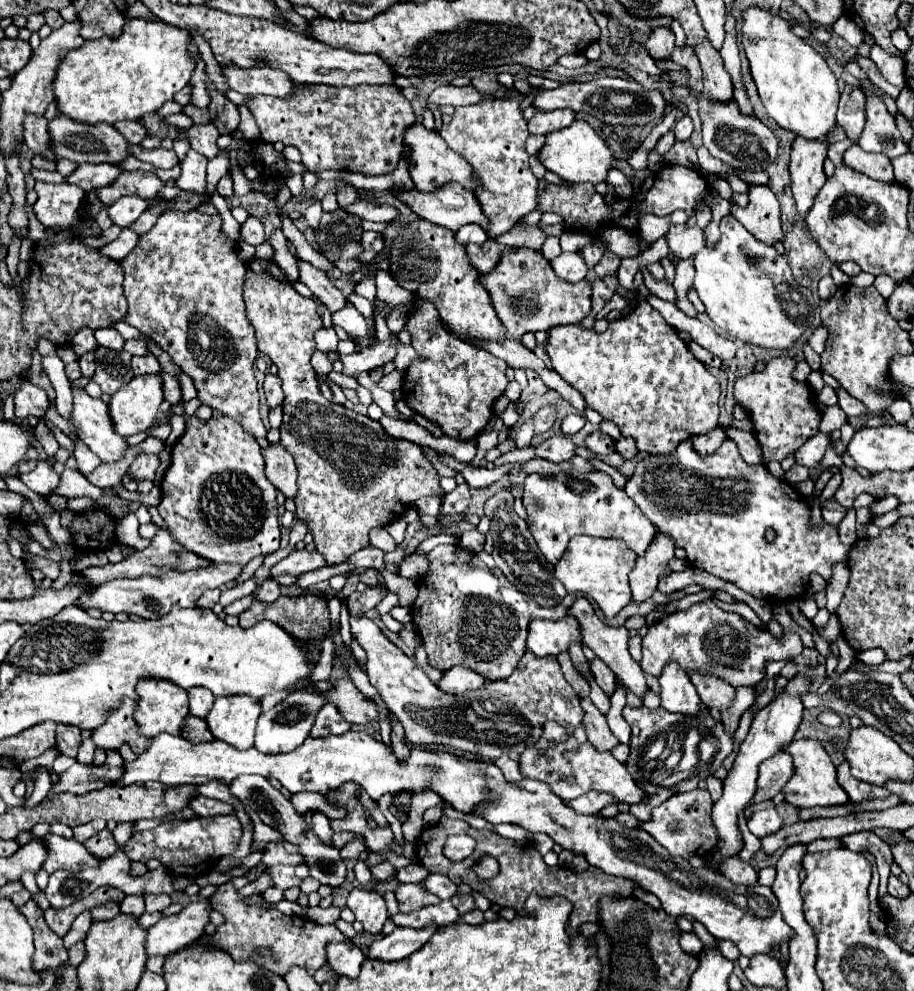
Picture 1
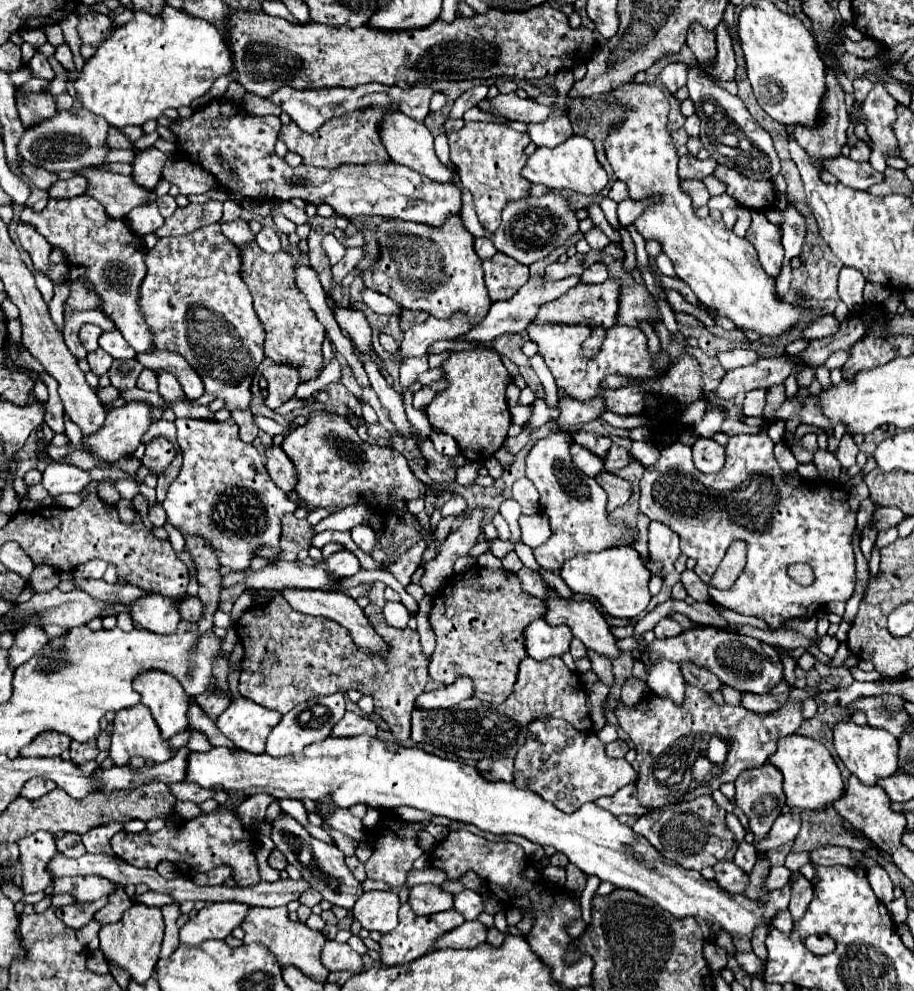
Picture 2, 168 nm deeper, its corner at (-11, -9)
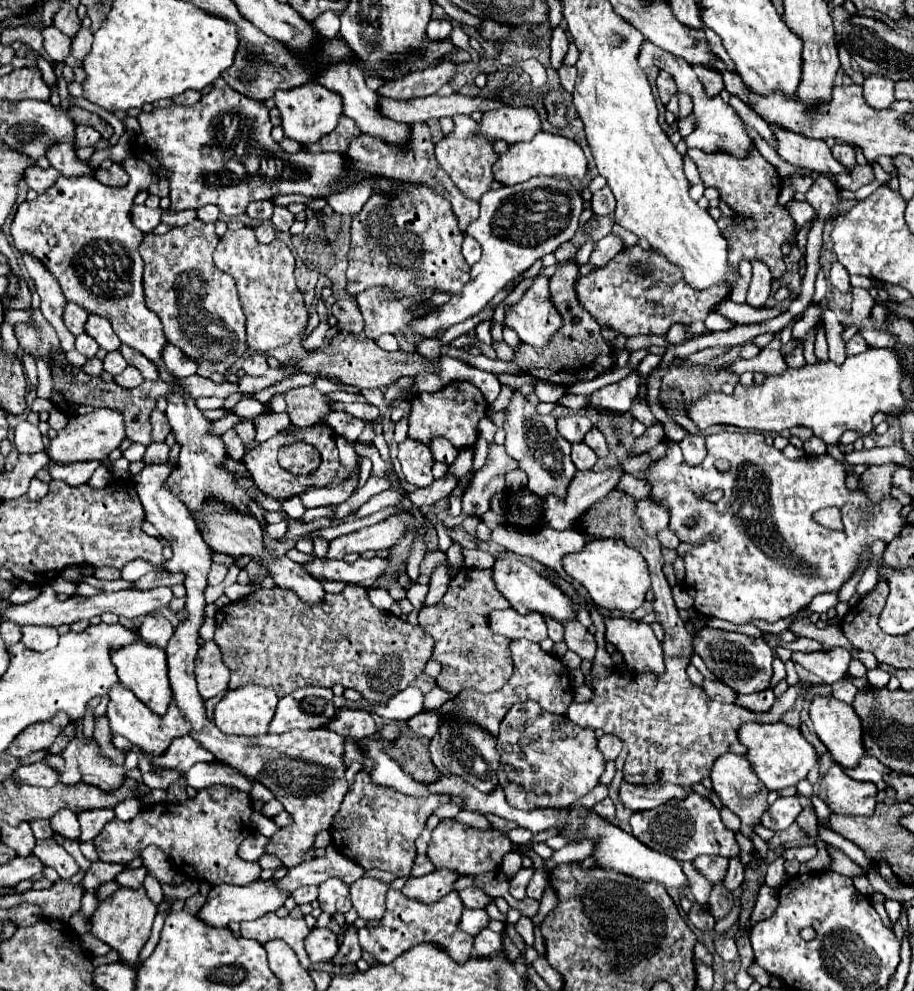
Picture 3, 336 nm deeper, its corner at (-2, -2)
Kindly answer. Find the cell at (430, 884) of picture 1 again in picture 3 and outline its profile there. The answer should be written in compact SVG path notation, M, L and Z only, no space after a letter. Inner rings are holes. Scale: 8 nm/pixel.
M476 886L460 890L460 898L462 898L462 902L464 902L466 908L484 908L490 902L494 902L492 896L488 896L482 888L476 888Z

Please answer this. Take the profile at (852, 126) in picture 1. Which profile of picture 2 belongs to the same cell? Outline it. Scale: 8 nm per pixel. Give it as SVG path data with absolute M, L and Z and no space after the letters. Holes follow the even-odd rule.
M857 141L855 145L853 145L853 149L851 149L851 159L853 161L867 161L869 159L869 155L871 155L871 149L869 149L869 145L865 143L865 141Z

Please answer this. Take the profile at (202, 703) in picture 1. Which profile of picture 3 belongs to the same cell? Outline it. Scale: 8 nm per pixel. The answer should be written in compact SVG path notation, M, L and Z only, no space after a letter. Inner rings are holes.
M206 642L196 656L196 682L198 682L198 692L204 700L214 698L222 692L228 690L228 680L230 680L230 670L222 662L222 654L218 646L212 642Z

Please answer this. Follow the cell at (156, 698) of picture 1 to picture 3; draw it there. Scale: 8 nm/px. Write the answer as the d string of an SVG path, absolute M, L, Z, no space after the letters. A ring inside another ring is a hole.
M132 642L118 650L112 650L112 664L116 666L116 674L120 682L130 688L138 700L142 700L152 712L158 716L164 716L170 704L170 682L168 682L168 666L166 666L166 654L162 648L144 644L144 642Z

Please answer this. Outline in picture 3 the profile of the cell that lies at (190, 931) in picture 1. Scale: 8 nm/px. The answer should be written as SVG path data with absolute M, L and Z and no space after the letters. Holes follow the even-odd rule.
M258 880L246 886L232 886L232 884L220 884L214 886L208 894L206 904L198 912L198 916L208 922L208 926L228 926L230 922L246 922L256 920L268 912L276 912L280 906L284 906L284 900L290 896L288 890L282 890L274 880Z

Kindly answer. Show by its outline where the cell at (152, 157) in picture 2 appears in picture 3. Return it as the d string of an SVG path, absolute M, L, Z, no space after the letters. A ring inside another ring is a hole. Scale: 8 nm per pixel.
M112 164L108 170L98 170L94 178L98 178L98 182L102 182L104 186L126 186L128 182L128 174L120 164Z

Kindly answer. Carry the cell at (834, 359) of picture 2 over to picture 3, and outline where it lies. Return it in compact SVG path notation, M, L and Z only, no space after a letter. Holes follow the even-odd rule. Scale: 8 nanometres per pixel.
M852 288L851 293L853 297L851 321L850 326L842 334L844 342L847 342L852 336L859 332L862 318L868 316L872 307L875 305L873 297L867 290Z

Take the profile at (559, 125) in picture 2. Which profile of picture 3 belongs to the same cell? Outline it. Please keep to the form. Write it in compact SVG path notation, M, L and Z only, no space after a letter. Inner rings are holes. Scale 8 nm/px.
M508 108L488 110L478 122L480 136L490 140L504 140L506 144L526 142L540 132L540 118L534 108Z

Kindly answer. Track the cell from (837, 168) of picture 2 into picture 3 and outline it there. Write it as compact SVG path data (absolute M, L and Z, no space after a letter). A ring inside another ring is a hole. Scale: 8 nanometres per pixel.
M784 130L772 132L772 134L778 142L776 154L782 160L786 160L794 166L810 168L814 172L830 170L832 174L840 174L840 172L848 174L848 170L838 160L834 160L832 152L824 140L812 140L812 138L806 138L802 134L784 132Z

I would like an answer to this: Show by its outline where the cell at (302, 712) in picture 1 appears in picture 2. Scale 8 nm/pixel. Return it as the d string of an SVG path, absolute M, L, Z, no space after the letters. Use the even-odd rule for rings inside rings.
M343 693L315 697L315 699L309 699L305 703L295 705L289 713L283 715L283 719L279 721L279 725L275 725L275 729L269 733L267 753L271 757L283 757L283 755L303 753L303 749L307 745L327 739L331 735L331 729L335 727L335 723L339 723L339 719L343 715L345 715L345 695Z

